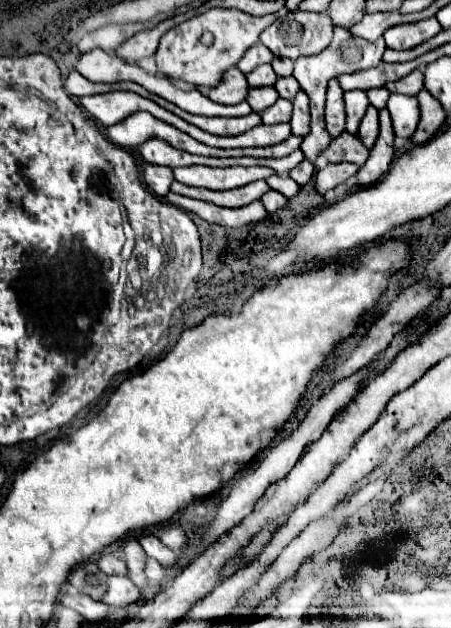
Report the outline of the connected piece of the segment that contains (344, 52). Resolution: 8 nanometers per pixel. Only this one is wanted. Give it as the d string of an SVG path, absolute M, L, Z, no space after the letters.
M335 27L335 37L331 41L331 45L321 51L319 55L313 57L299 57L295 61L295 71L293 77L299 81L301 89L309 95L311 99L311 131L303 137L301 143L301 151L305 153L305 157L309 161L315 161L319 151L327 147L329 143L329 133L325 131L325 121L323 121L323 107L325 107L325 91L327 91L327 83L333 77L339 77L341 73L355 73L355 71L363 71L363 69L373 69L383 61L383 53L385 53L385 39L377 39L375 43L369 43L361 37L353 37L347 33L347 29L343 27Z

